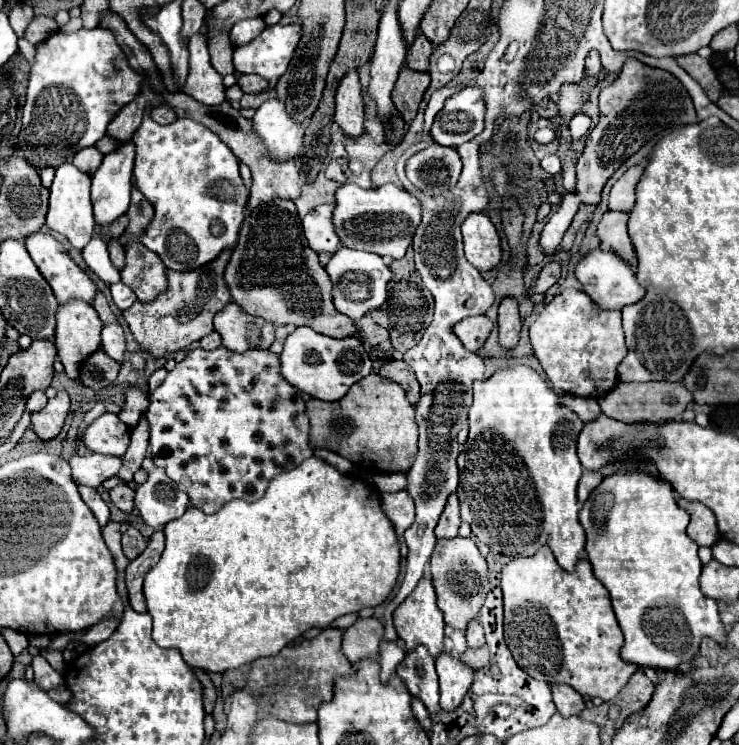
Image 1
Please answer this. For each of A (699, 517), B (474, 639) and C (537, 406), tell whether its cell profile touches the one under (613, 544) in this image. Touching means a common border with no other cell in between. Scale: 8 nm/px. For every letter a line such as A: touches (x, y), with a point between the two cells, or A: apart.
A: touches (688, 523)
B: apart
C: touches (582, 527)

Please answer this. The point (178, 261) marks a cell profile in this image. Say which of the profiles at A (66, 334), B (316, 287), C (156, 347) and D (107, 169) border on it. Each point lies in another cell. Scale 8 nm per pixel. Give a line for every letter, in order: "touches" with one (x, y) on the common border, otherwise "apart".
A: apart
B: touches (239, 232)
C: touches (199, 267)
D: touches (133, 162)

